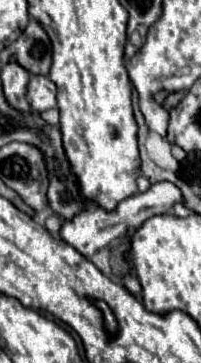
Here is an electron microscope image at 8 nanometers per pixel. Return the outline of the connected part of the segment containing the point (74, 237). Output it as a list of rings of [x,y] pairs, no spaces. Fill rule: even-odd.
[[[157,182],[157,184],[151,184],[151,188],[147,192],[137,192],[133,196],[125,198],[113,210],[105,210],[105,208],[97,206],[93,210],[87,210],[87,214],[81,214],[79,218],[73,218],[71,222],[65,222],[63,228],[61,228],[61,238],[67,244],[71,244],[75,250],[79,250],[85,258],[91,258],[97,250],[107,246],[111,240],[125,236],[127,232],[141,226],[147,218],[151,218],[155,214],[165,214],[177,202],[183,202],[181,190],[173,182]]]

